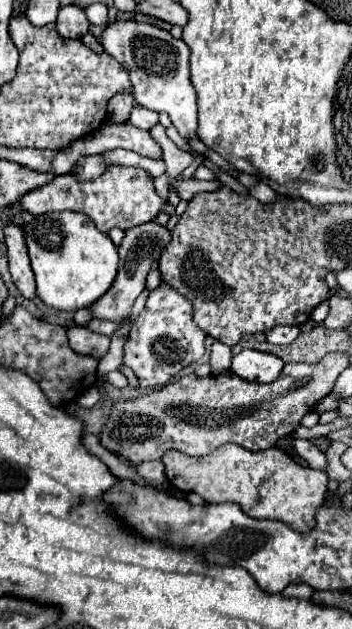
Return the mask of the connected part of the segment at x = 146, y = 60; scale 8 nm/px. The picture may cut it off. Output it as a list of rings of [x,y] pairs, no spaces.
[[[139,22],[107,24],[101,36],[105,52],[109,52],[127,72],[133,84],[135,102],[157,112],[167,112],[173,126],[189,142],[197,138],[197,94],[189,80],[191,50],[183,40],[173,38],[167,30]]]

